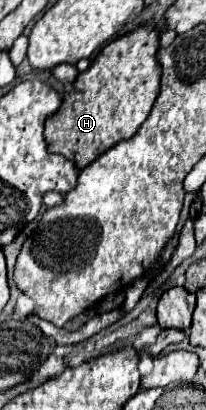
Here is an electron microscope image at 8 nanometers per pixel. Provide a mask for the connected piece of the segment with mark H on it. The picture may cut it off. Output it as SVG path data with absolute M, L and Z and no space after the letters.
M151 24L137 26L133 32L109 42L89 70L77 76L73 90L63 94L63 104L57 114L49 116L45 124L49 150L85 168L113 144L129 140L147 120L159 94L161 64L157 62L157 52L159 30Z

